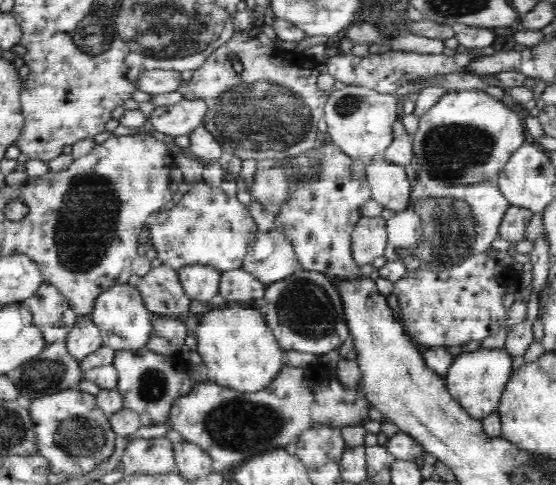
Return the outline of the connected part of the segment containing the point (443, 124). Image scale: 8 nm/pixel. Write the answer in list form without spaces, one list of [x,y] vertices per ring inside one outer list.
[[[454,90],[444,95],[434,107],[430,107],[420,117],[418,131],[413,138],[414,160],[427,172],[429,179],[448,186],[497,180],[502,169],[512,158],[513,152],[530,140],[523,120],[522,113],[513,109],[507,102],[499,101],[487,93]]]

